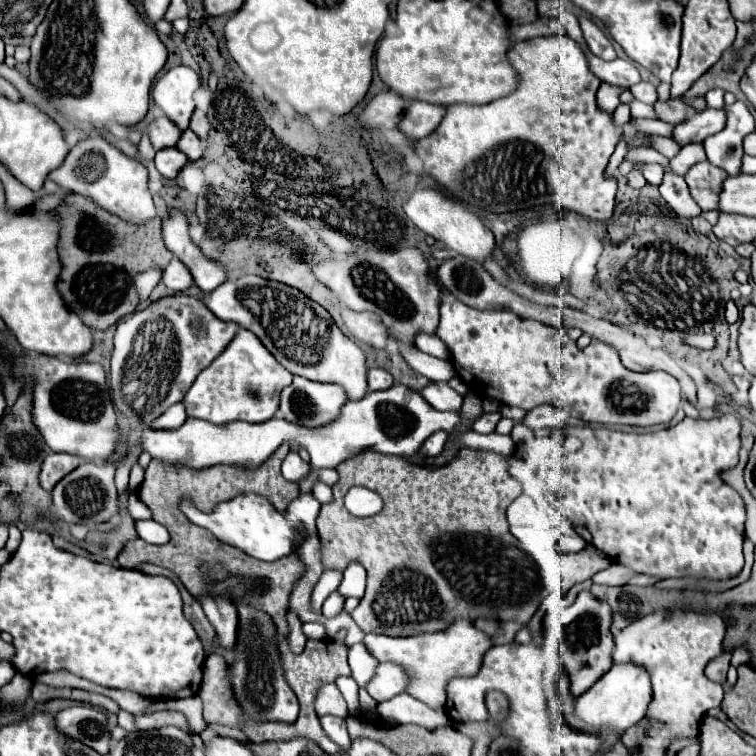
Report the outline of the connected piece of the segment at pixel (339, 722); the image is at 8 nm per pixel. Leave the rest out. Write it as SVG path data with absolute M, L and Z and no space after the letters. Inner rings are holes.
M324 715L320 717L322 721L322 727L324 731L328 733L328 737L338 743L342 749L348 749L350 747L350 735L348 735L348 729L346 729L346 719L344 717L334 717L334 715Z

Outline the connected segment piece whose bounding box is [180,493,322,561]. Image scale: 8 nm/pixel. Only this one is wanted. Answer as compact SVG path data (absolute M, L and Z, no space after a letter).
M252 493L250 495L238 495L230 501L224 501L224 503L216 505L216 509L212 513L202 513L188 499L182 499L182 503L180 503L182 513L192 523L202 525L210 533L214 533L214 537L218 537L220 541L234 545L234 547L242 549L244 553L248 553L256 559L262 559L262 561L276 561L280 557L290 555L294 551L296 543L300 541L300 537L296 535L298 527L304 527L308 531L308 535L314 533L320 507L322 505L318 503L318 499L314 499L314 495L310 495L310 493L302 493L298 499L294 499L294 503L288 505L286 513L276 511L264 497L252 495Z

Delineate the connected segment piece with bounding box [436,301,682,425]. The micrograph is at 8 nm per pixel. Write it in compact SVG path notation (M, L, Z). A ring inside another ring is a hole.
M462 301L442 303L440 305L440 325L436 329L438 337L448 345L452 363L460 375L460 379L480 397L490 397L510 407L520 407L530 411L538 405L550 403L560 409L572 407L572 415L580 417L588 423L604 423L604 425L658 425L668 423L682 401L680 383L666 375L664 371L648 371L636 373L622 365L618 351L604 343L594 341L584 349L578 349L576 341L572 341L564 329L544 325L534 319L522 319L508 309L474 309L464 305Z

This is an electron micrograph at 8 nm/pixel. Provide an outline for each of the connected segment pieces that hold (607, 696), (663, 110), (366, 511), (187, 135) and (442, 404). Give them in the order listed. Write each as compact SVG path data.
M614 663L608 673L604 673L586 693L578 697L576 715L586 723L588 731L612 729L622 733L646 715L650 701L652 701L652 685L646 667L636 663Z
M670 99L666 103L656 101L654 107L656 107L656 113L662 121L668 121L668 123L674 123L674 125L682 123L690 113L694 113L694 109L688 107L682 99Z
M352 487L345 495L344 506L356 517L369 517L382 511L384 501L380 495L366 487Z
M190 129L184 131L184 135L180 137L180 141L178 141L176 147L182 149L182 151L190 157L190 161L196 161L196 159L202 157L202 141L200 141L198 135L196 135L194 131L190 131Z
M430 383L420 395L438 411L454 411L462 407L462 397L448 383Z

